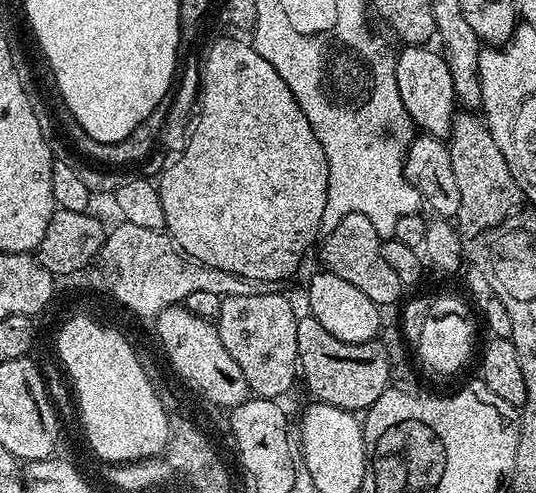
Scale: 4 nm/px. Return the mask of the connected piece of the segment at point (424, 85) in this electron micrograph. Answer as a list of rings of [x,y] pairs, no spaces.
[[[428,45],[405,46],[402,54],[396,55],[395,84],[399,84],[399,100],[403,100],[403,108],[407,108],[407,116],[411,116],[414,127],[445,140],[453,126],[457,97],[445,59],[436,49],[429,49]]]

